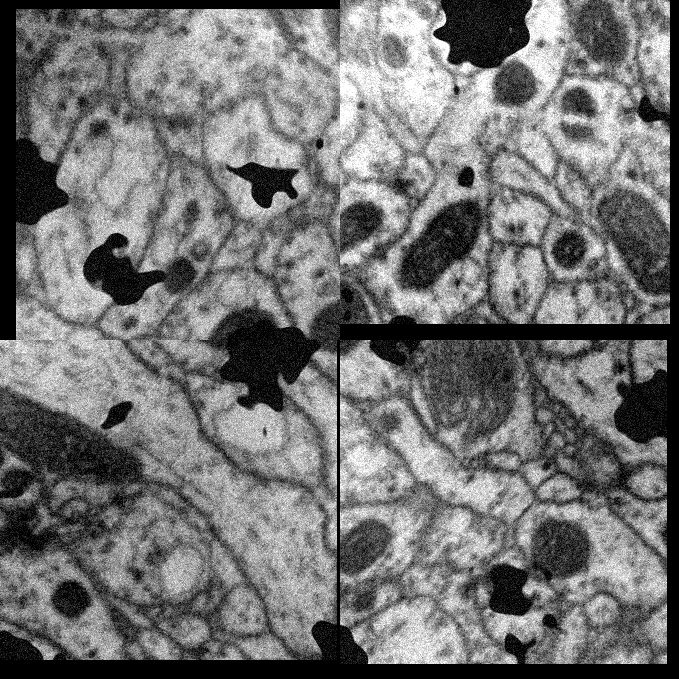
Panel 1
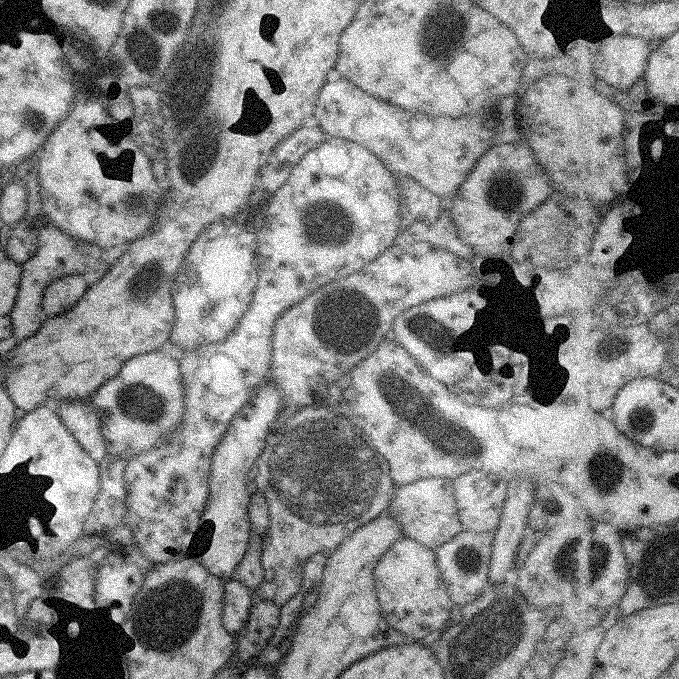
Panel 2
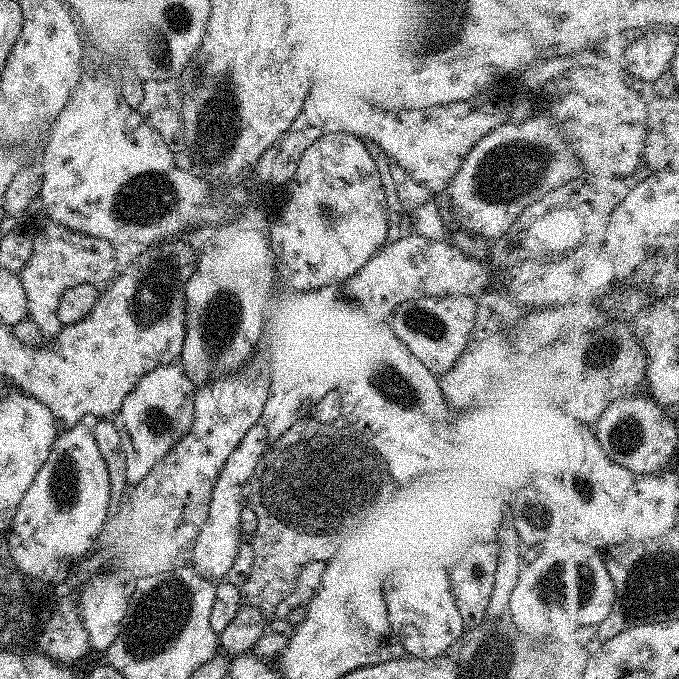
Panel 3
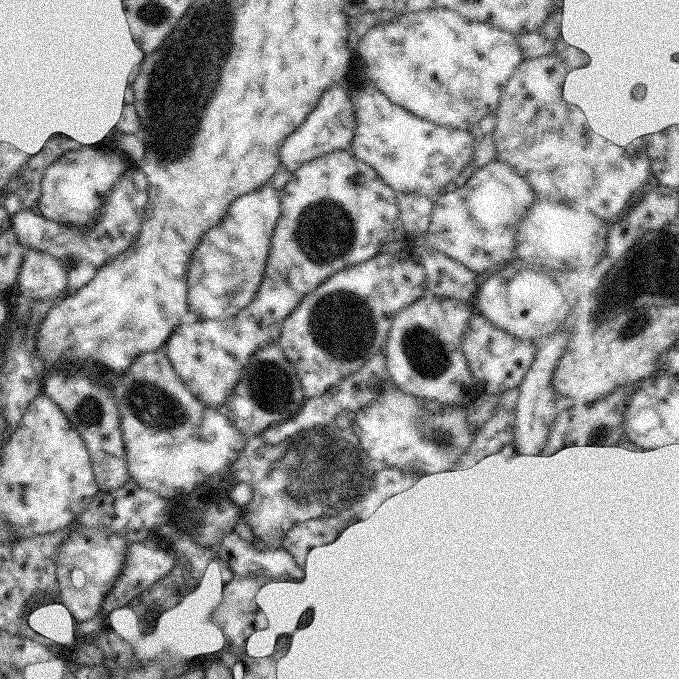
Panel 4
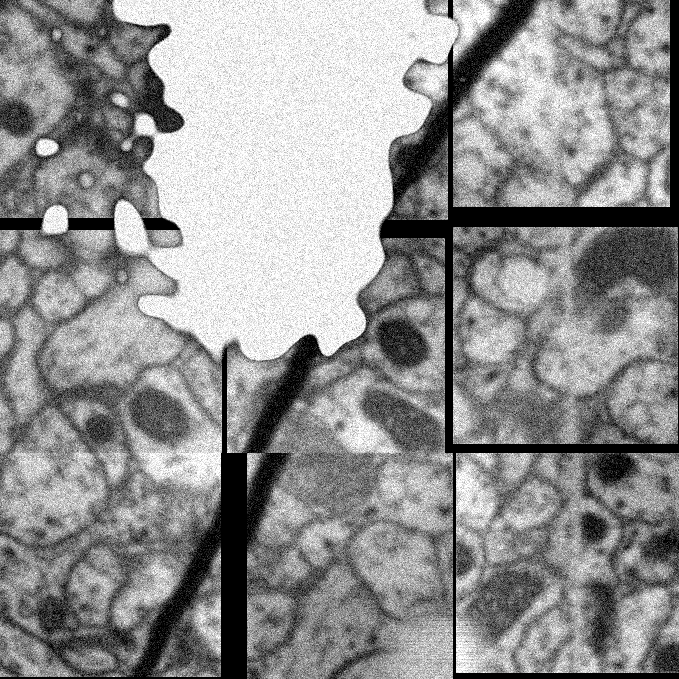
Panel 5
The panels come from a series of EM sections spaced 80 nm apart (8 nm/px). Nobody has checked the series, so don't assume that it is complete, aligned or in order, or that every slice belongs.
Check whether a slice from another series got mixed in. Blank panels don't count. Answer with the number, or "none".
none

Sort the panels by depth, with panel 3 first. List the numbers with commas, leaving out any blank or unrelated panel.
3, 2, 1, 5, 4

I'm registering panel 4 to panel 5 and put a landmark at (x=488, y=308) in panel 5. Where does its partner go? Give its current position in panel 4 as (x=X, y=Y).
(x=501, y=327)

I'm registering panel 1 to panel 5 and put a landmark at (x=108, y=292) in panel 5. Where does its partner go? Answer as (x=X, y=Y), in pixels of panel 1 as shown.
(x=240, y=564)

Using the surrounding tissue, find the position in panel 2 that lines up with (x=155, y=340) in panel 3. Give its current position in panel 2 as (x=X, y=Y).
(x=139, y=332)

